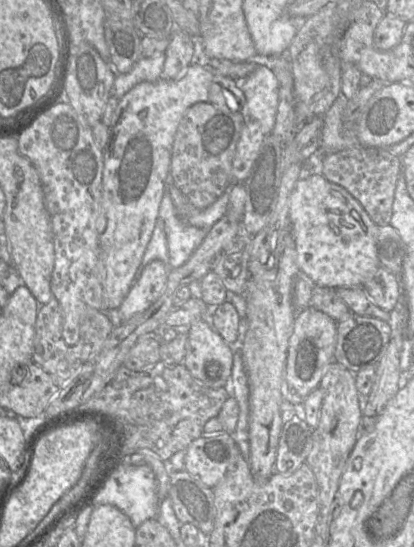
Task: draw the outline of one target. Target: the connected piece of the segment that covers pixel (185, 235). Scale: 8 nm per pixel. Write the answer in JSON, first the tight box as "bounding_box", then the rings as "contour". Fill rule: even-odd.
{"bounding_box":[158,192,207,269],"contour":[[[165,192],[158,217],[163,220],[169,252],[169,269],[182,266],[200,246],[207,231],[181,219],[173,201]]]}

